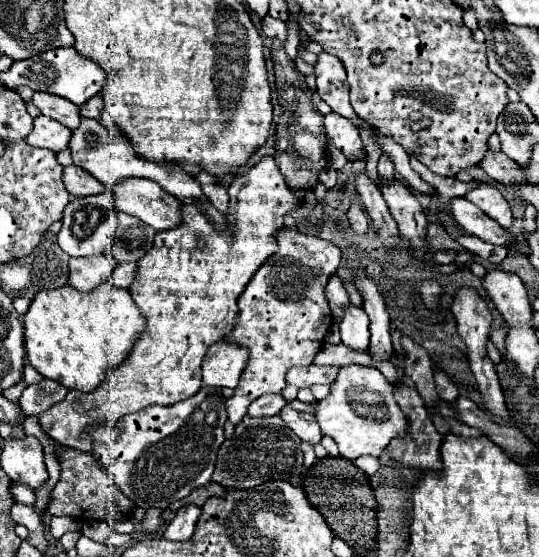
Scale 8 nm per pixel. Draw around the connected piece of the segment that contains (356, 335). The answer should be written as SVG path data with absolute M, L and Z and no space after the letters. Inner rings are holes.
M349 305L341 319L341 343L353 351L367 351L369 347L369 319L359 307Z

